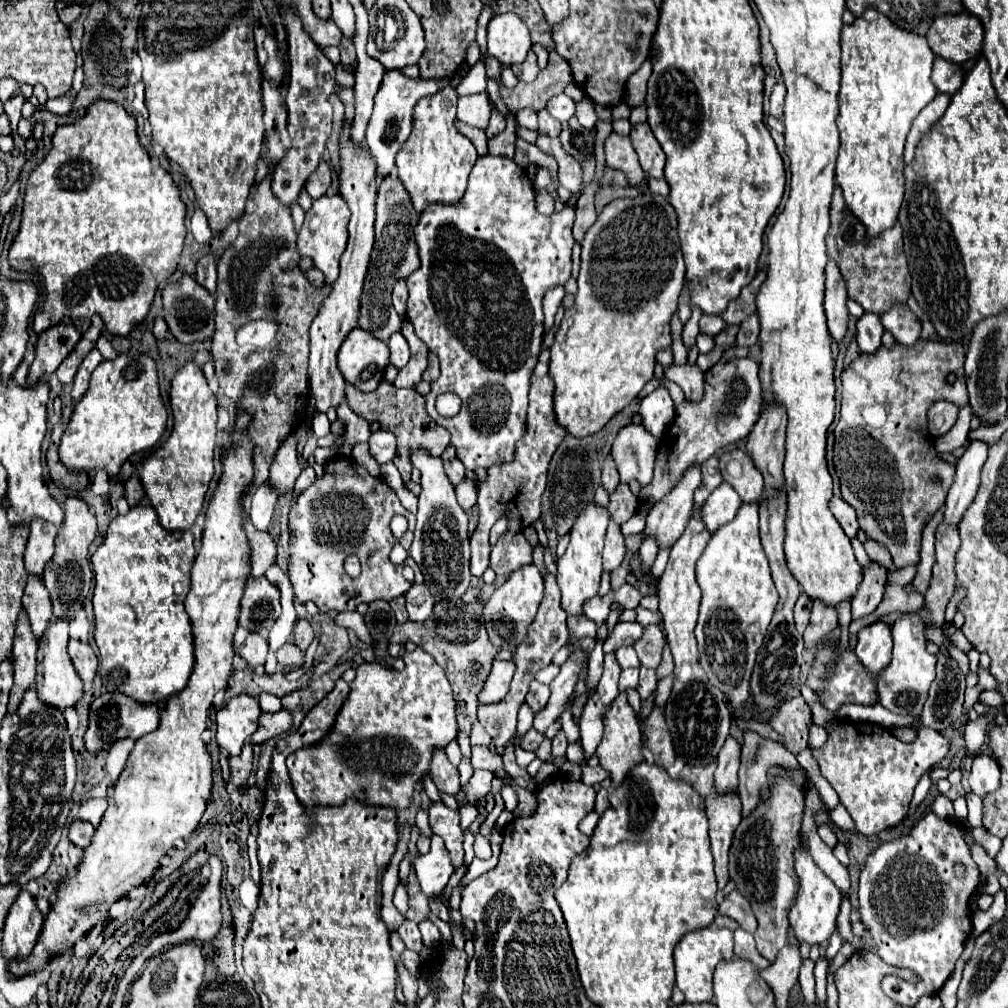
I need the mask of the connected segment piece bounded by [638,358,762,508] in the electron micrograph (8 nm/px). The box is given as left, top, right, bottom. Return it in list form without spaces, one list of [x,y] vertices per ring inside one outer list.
[[[732,358],[732,360],[720,360],[712,368],[704,372],[704,396],[700,402],[684,400],[676,408],[674,424],[668,430],[668,438],[662,440],[658,456],[656,456],[656,468],[654,468],[654,480],[640,490],[640,502],[652,508],[656,502],[660,502],[682,478],[682,474],[690,466],[700,466],[704,460],[714,456],[718,448],[724,448],[744,436],[750,434],[754,428],[758,416],[760,416],[760,380],[758,380],[758,364],[752,358]]]

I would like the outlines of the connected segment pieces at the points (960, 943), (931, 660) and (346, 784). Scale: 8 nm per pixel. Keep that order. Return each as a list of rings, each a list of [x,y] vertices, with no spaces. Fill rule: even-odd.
[[[926,814],[908,836],[882,844],[872,852],[860,874],[860,916],[862,924],[870,930],[874,942],[878,944],[878,954],[886,964],[908,968],[920,976],[920,982],[906,982],[898,976],[884,978],[884,992],[898,1000],[902,1006],[914,1006],[922,996],[936,994],[954,970],[954,962],[960,958],[966,938],[972,932],[972,910],[968,906],[970,894],[980,882],[980,870],[970,858],[970,850],[962,838],[960,824],[956,820],[942,820],[936,814]],[[962,864],[966,874],[956,878],[954,866]]]
[[[902,614],[894,622],[894,650],[890,664],[878,674],[876,686],[880,694],[880,704],[894,714],[918,716],[928,698],[928,688],[936,678],[936,656],[926,650],[924,620],[916,614]]]
[[[422,648],[406,652],[402,660],[406,662],[404,672],[386,670],[378,662],[360,664],[356,668],[356,678],[350,682],[350,696],[338,712],[332,732],[320,744],[288,756],[286,764],[294,792],[306,808],[312,808],[314,804],[338,806],[346,798],[360,798],[368,804],[390,806],[396,810],[406,808],[416,782],[428,772],[432,748],[444,748],[456,738],[456,702],[444,670]]]

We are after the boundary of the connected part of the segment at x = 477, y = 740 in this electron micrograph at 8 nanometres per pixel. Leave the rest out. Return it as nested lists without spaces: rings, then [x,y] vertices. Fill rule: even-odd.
[[[474,720],[474,724],[472,724],[472,730],[470,730],[470,744],[484,744],[484,746],[490,744],[490,734],[482,728],[482,724],[480,724],[478,720]]]

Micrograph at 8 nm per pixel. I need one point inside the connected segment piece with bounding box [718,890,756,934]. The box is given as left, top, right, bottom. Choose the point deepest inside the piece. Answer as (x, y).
(734, 905)

